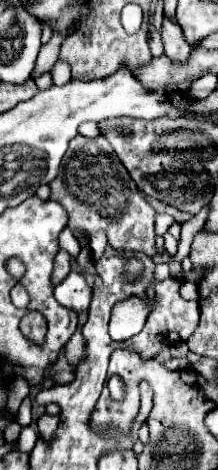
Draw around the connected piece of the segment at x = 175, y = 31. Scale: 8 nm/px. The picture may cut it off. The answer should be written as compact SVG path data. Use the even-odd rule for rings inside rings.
M164 18L162 24L162 42L164 42L164 54L172 58L172 62L188 62L188 54L192 52L192 46L184 40L184 34L178 24Z

